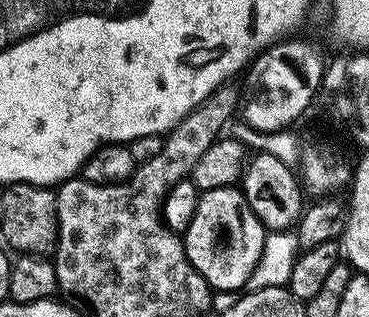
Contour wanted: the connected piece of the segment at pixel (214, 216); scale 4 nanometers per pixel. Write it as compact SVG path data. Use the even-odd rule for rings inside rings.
M237 186L203 191L198 196L196 217L192 217L192 225L184 232L186 256L211 288L237 292L237 287L242 287L253 273L250 263L246 263L246 235L242 235L242 231L258 231L261 224ZM234 231L238 231L238 251L234 251L234 247L226 251L226 239L234 239ZM226 255L230 255L230 263L226 263ZM234 263L246 263L246 271L238 271Z

